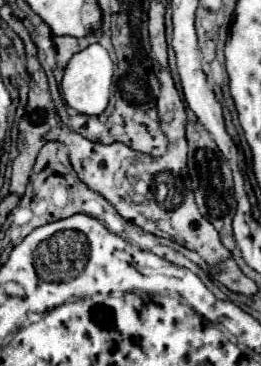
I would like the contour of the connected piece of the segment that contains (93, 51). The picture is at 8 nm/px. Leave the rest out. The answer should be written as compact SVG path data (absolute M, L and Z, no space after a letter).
M100 43L88 45L84 51L78 51L70 63L64 69L64 79L62 79L62 95L66 103L76 109L78 113L84 115L100 115L110 99L110 85L112 85L112 71L114 63L108 55L108 51Z

